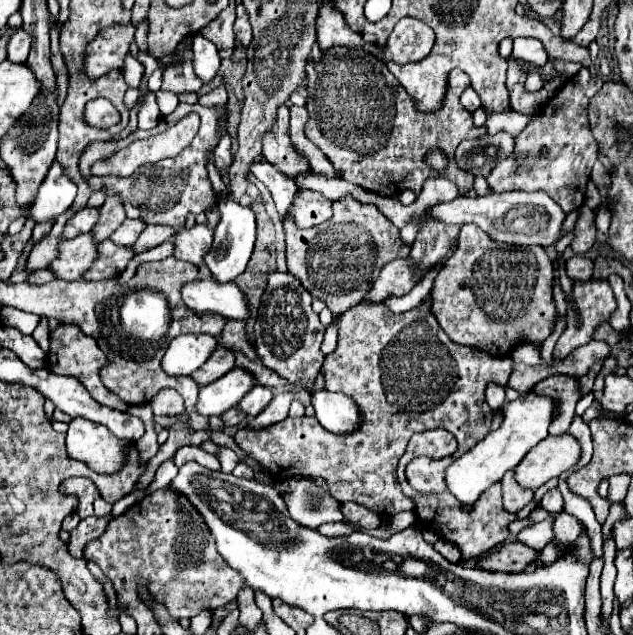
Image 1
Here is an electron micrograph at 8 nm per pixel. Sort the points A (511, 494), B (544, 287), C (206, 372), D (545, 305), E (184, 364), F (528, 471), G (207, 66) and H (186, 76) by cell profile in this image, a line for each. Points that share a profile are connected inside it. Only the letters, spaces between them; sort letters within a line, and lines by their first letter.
A
B D
C
E
F
G
H

